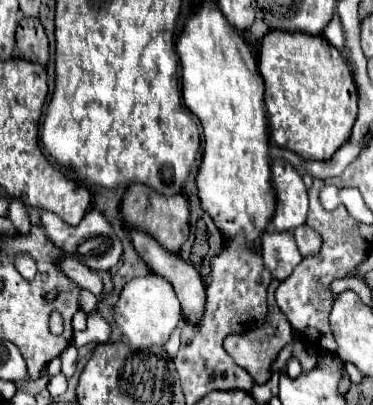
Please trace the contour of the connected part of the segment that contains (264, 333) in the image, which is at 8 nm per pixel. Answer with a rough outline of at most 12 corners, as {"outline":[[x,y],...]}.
{"outline":[[267,289],[265,325],[227,335],[225,351],[255,381],[269,379],[277,353],[291,341],[291,325]]}

